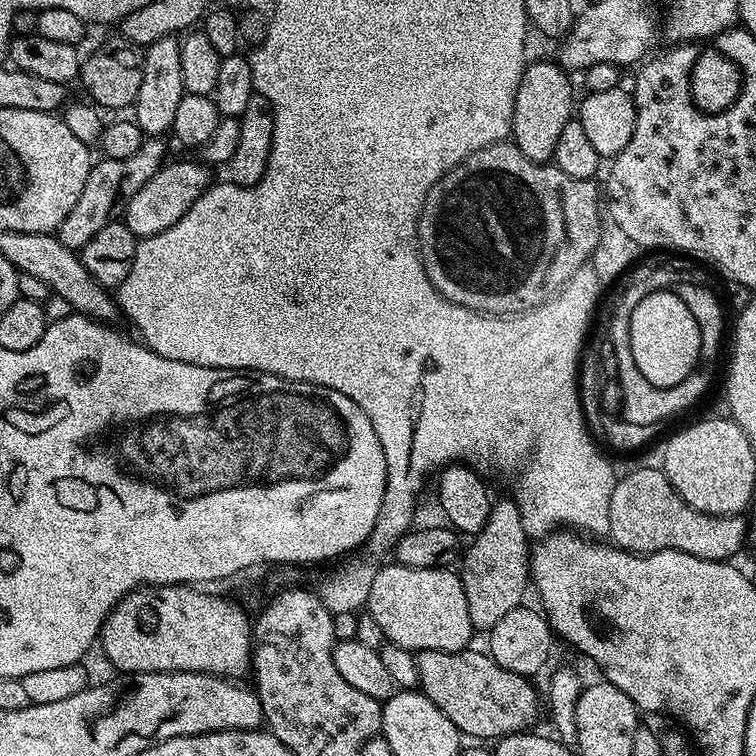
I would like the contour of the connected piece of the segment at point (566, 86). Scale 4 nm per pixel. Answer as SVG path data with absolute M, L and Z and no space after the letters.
M551 59L529 63L524 70L522 82L516 88L518 98L514 98L514 118L512 119L511 143L539 164L552 160L554 146L565 128L566 122L574 118L574 100L572 104L572 84L569 73Z

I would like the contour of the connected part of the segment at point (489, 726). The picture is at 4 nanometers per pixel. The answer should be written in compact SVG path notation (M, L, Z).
M426 650L415 653L416 665L418 666L419 691L424 693L454 726L465 736L473 736L476 742L495 742L502 736L508 736L512 732L527 732L533 727L532 724L542 712L542 696L536 693L536 688L531 679L526 676L519 676L513 672L507 672L498 667L492 661L487 651L472 652L443 652L442 650Z

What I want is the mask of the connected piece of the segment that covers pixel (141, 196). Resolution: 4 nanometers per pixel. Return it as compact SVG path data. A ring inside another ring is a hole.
M196 158L178 160L174 164L165 163L158 174L154 174L154 178L150 178L150 182L146 182L142 190L138 190L138 194L130 198L122 213L123 224L138 238L162 234L162 230L174 226L174 222L178 222L178 218L182 218L182 214L186 214L186 210L190 210L190 206L198 202L198 198L202 198L202 194L214 180L208 172L211 172L209 165Z

